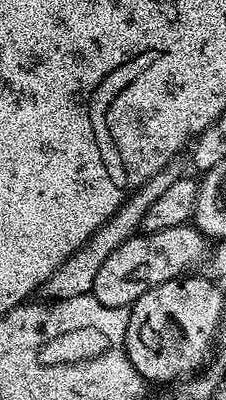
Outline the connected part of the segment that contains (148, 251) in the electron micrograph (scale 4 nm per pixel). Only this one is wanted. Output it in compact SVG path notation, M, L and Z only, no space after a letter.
M191 224L165 228L165 232L136 233L125 240L98 269L90 293L106 306L130 307L157 284L171 283L173 279L186 275L190 266L198 267L208 250L208 239Z

